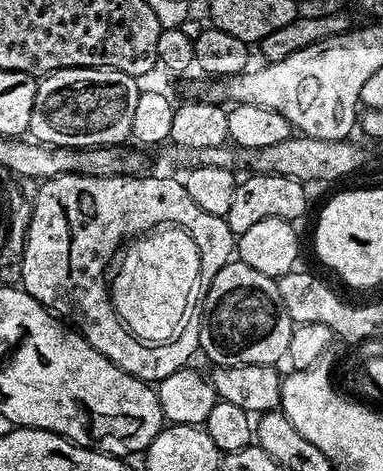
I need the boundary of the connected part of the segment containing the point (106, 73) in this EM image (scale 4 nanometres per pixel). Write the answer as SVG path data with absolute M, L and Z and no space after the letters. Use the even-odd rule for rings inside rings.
M74 66L40 77L35 88L29 134L48 146L117 146L131 138L140 83L125 72Z

